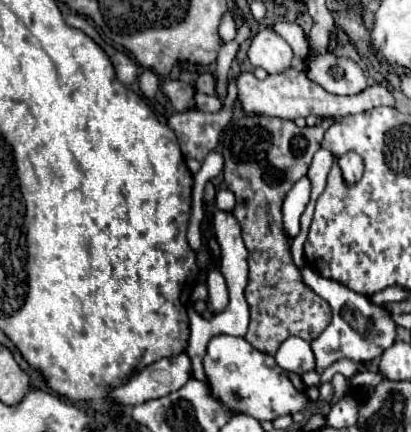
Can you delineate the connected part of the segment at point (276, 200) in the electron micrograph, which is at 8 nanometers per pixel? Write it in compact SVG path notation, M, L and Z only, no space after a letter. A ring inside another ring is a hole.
M246 115L232 121L220 143L224 155L224 181L236 197L234 217L242 227L242 239L248 249L248 287L246 301L250 307L250 327L246 341L274 355L282 341L290 335L314 341L332 319L332 311L320 295L314 295L310 287L304 287L300 269L290 255L290 239L282 229L282 201L292 185L308 173L312 155L320 149L322 137L334 119L322 119L318 127L296 127L294 121L278 117ZM254 139L254 145L252 145Z

